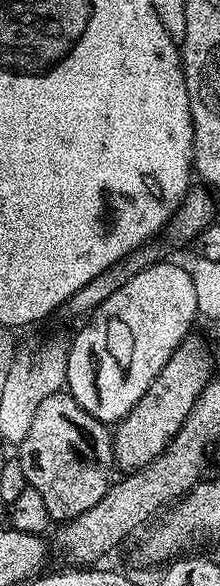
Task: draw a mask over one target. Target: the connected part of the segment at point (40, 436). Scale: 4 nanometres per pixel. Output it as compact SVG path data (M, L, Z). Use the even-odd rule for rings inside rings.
M70 392L49 394L37 406L33 426L29 426L29 434L18 444L17 452L26 483L45 498L45 510L49 510L52 521L77 518L105 498L107 471L113 468L113 436L108 425L86 412Z

